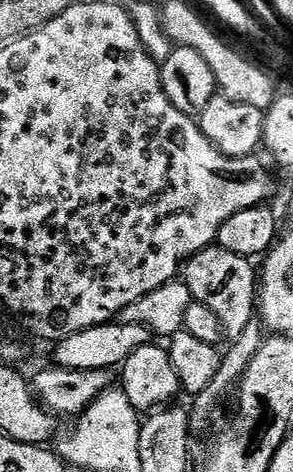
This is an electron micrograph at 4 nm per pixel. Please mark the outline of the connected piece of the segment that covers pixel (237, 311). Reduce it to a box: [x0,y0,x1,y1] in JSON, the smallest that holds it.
[181,245,257,341]

